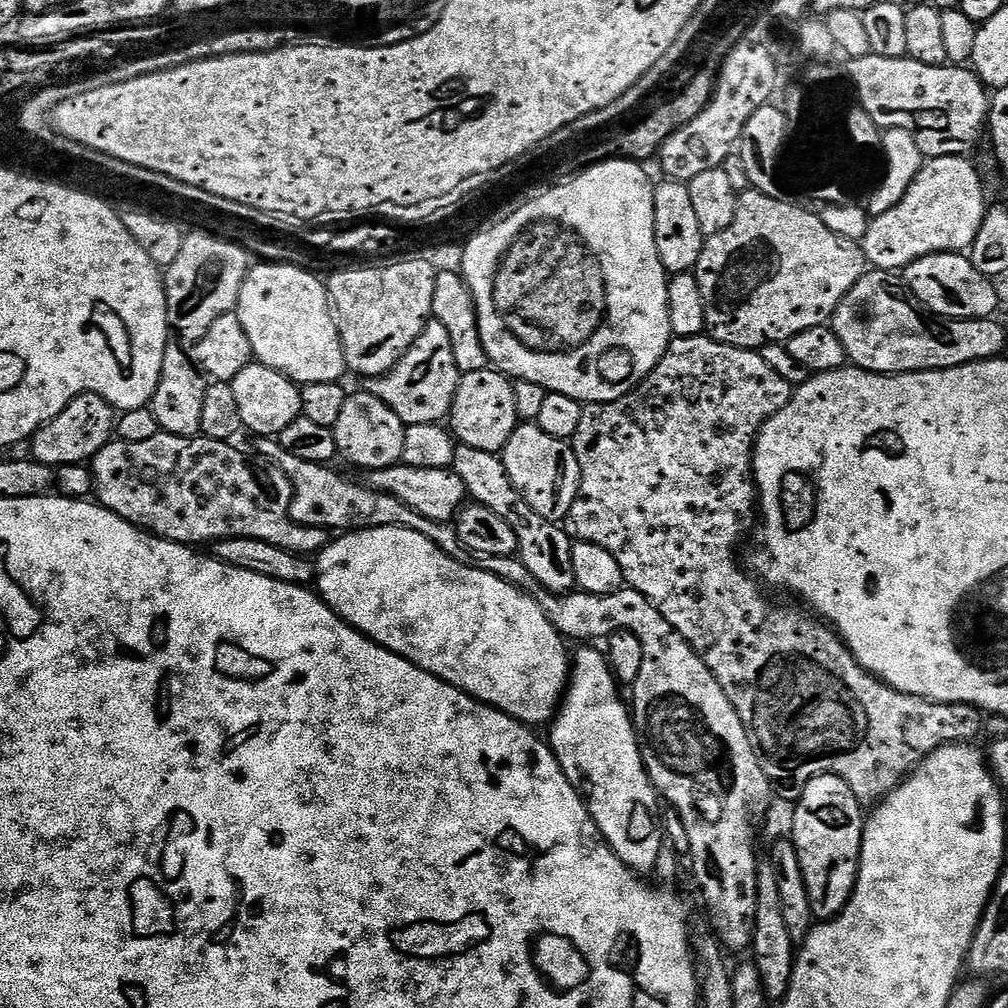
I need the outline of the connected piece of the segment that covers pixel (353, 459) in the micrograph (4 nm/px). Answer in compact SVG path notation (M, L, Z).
M357 390L346 398L346 406L331 430L336 439L339 459L349 460L354 467L373 472L401 463L402 442L406 442L405 427L402 418L398 418L398 414L394 414L386 402L374 398L374 394Z

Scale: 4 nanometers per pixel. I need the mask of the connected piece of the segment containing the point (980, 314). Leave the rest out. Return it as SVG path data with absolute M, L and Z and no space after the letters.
M939 252L910 262L902 270L902 280L919 304L934 316L946 320L987 320L995 317L1000 296L991 279L974 270L971 259L959 252Z

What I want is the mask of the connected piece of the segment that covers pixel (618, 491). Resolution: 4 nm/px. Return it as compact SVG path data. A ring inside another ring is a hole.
M707 334L677 336L668 345L658 366L654 366L652 373L632 392L627 392L614 402L584 405L582 422L578 422L578 430L570 441L580 467L580 493L576 496L574 506L570 506L570 510L564 515L562 527L573 541L610 550L610 554L614 554L614 559L618 561L618 566L622 566L625 585L641 592L659 610L662 618L666 618L666 622L670 622L670 626L674 626L674 630L678 630L678 634L688 640L688 645L695 650L698 658L706 662L714 678L718 678L718 686L726 690L726 698L730 698L734 710L738 710L738 718L742 718L742 726L750 738L750 746L754 746L754 754L762 770L766 770L773 785L778 786L779 795L781 792L789 802L795 802L814 778L840 776L852 787L860 801L879 802L889 796L903 780L907 780L910 773L927 756L934 754L934 750L944 747L945 744L975 741L975 736L980 732L982 713L979 708L969 704L939 704L894 690L888 684L882 683L877 676L871 676L854 658L848 645L831 627L826 626L823 619L817 618L803 607L779 608L778 605L771 604L760 593L761 585L747 571L740 572L740 564L736 561L736 547L751 528L753 531L758 520L758 493L752 475L752 454L756 447L756 438L760 435L764 423L791 402L794 391L793 385L788 385L787 378L766 357L760 355L764 354L751 348L735 348L723 344Z

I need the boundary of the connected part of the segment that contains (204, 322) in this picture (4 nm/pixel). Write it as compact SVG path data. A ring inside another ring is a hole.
M204 232L185 235L178 259L166 270L164 293L168 327L175 335L177 332L188 346L196 345L217 318L235 309L250 267L249 253L245 249L244 252L238 245L207 236Z

